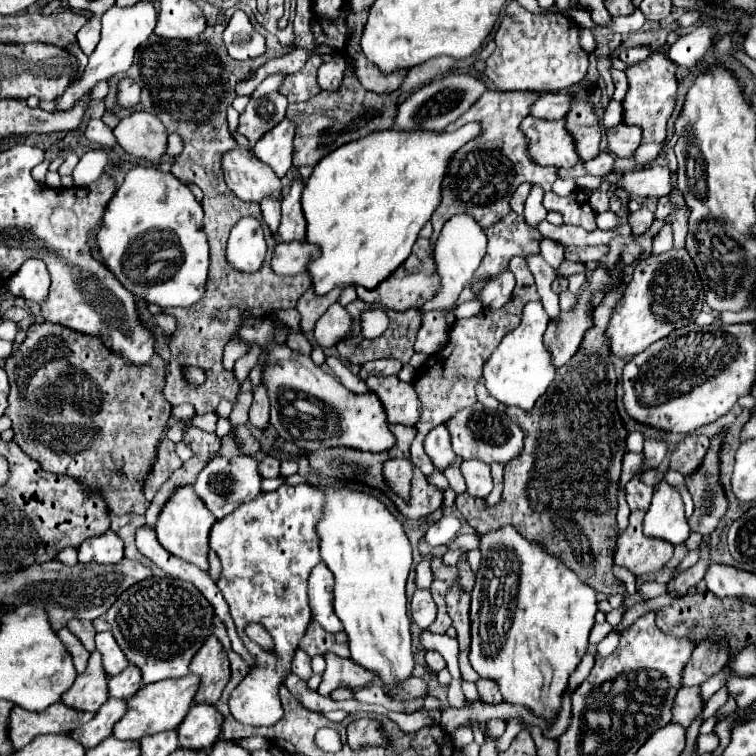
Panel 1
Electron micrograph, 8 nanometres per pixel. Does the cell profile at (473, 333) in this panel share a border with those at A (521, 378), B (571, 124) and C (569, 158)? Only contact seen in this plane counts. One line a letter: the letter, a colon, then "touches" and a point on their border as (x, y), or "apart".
A: touches (507, 333)
B: apart
C: apart

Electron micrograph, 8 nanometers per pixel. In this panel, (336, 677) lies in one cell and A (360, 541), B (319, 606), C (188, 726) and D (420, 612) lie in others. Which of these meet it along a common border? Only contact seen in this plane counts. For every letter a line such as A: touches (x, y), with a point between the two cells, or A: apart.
A: touches (361, 666)
B: apart
C: apart
D: apart

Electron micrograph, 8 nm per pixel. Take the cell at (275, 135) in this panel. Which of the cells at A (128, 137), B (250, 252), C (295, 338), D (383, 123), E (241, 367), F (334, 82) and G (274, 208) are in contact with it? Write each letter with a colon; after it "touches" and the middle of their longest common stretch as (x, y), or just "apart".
A: apart
B: apart
C: apart
D: touches (293, 139)
E: apart
F: apart
G: apart

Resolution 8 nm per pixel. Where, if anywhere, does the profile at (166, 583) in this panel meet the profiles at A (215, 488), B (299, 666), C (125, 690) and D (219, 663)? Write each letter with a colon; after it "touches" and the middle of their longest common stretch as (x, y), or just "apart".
A: apart
B: apart
C: touches (138, 669)
D: touches (196, 652)

